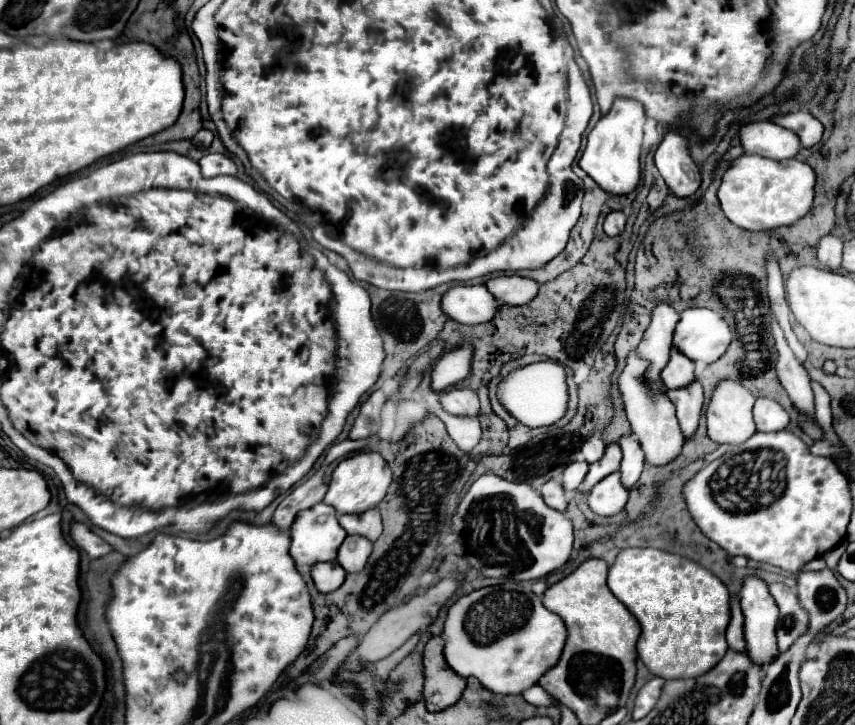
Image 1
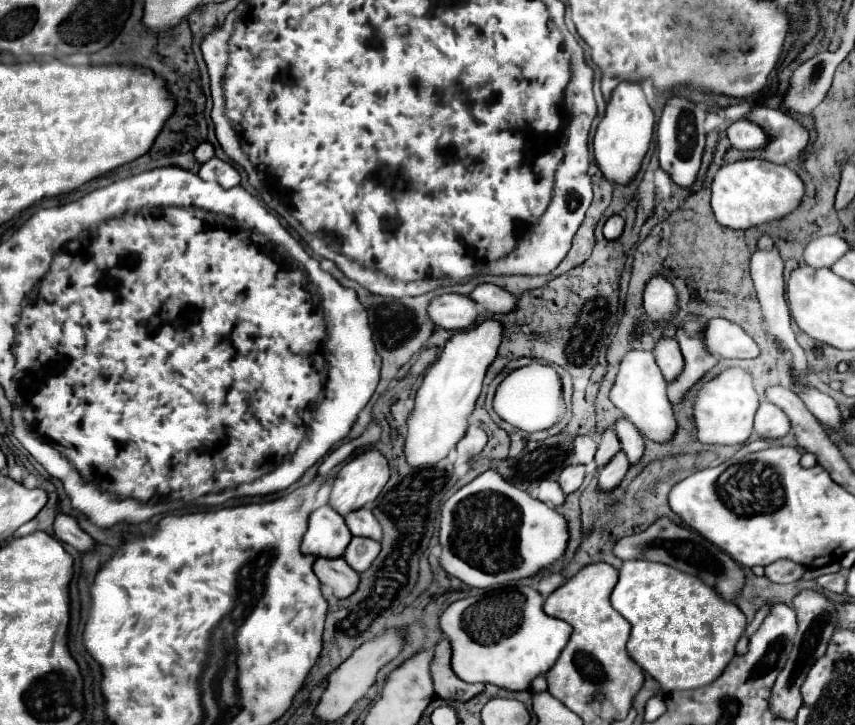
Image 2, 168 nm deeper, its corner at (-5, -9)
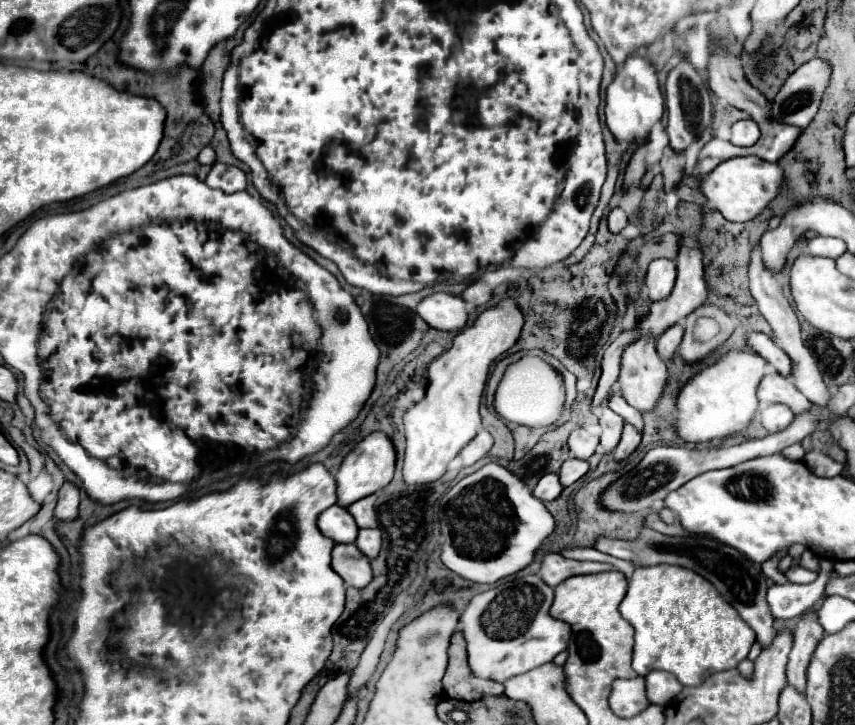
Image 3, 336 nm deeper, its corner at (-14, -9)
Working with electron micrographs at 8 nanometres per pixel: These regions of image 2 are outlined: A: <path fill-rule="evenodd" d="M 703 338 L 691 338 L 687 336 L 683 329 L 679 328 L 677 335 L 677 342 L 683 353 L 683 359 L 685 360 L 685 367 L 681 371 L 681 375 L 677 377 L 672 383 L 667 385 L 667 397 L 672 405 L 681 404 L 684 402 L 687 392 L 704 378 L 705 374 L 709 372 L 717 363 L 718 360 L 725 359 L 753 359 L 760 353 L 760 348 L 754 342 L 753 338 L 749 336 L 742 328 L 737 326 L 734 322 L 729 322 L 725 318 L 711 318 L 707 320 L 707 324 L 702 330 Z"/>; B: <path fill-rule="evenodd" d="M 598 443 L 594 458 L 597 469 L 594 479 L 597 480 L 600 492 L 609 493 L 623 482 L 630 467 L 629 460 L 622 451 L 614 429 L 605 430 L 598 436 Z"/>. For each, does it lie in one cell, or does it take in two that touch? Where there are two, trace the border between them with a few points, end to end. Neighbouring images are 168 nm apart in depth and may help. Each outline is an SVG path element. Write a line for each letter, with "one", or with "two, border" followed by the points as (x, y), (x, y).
A: two, border (703, 338), (702, 342), (705, 349), (718, 359)
B: two, border (621, 451), (598, 472), (597, 479)

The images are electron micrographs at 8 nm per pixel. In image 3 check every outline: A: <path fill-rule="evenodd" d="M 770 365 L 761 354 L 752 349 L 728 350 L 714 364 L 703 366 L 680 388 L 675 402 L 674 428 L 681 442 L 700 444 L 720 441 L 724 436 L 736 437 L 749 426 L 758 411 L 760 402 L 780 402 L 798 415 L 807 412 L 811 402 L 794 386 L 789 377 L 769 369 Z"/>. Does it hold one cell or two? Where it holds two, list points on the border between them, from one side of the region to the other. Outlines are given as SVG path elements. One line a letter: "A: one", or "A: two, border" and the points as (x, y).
A: two, border (769, 369), (762, 376), (756, 388), (758, 400)

